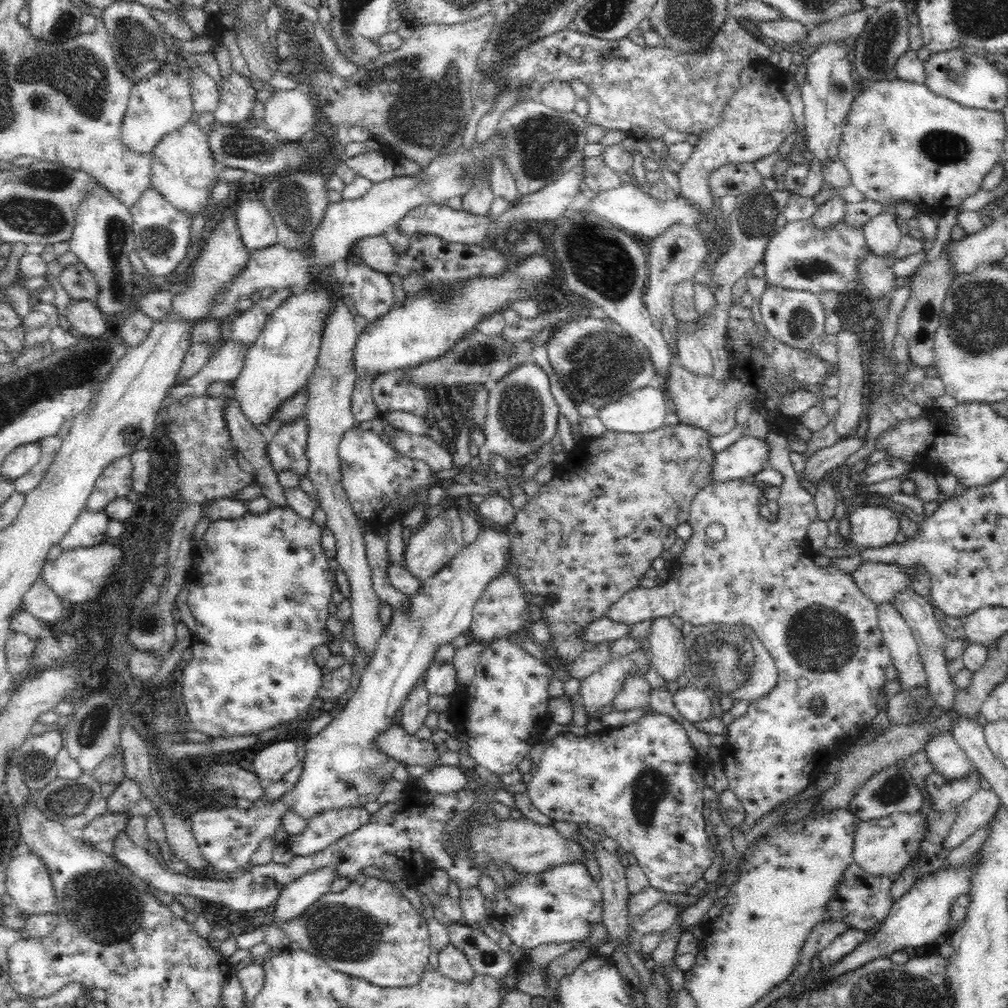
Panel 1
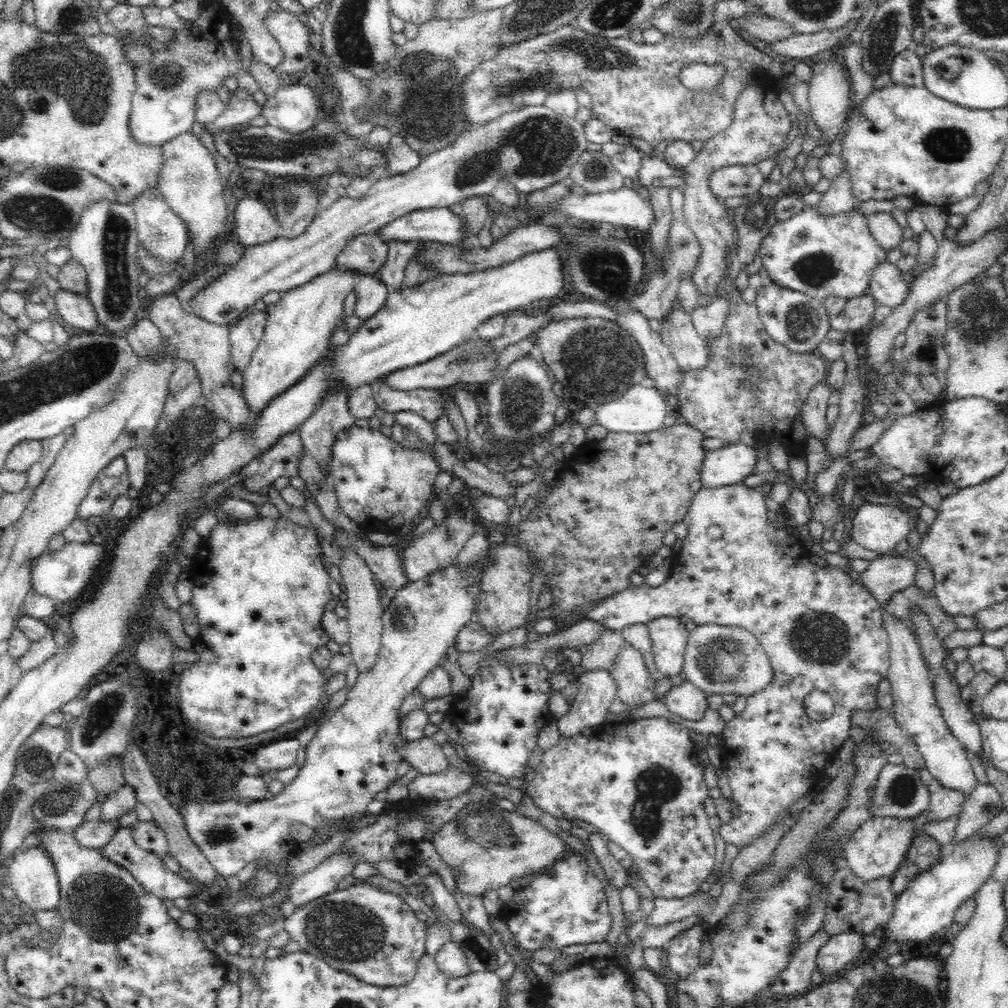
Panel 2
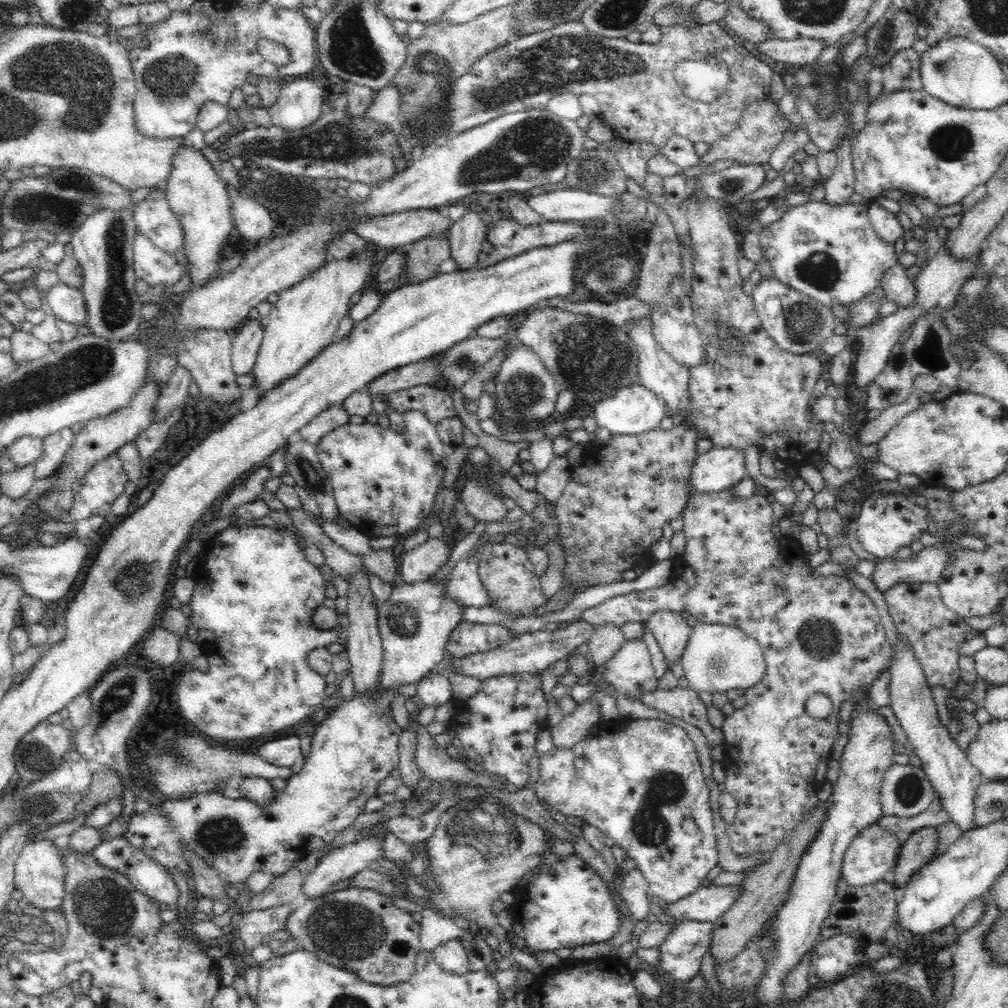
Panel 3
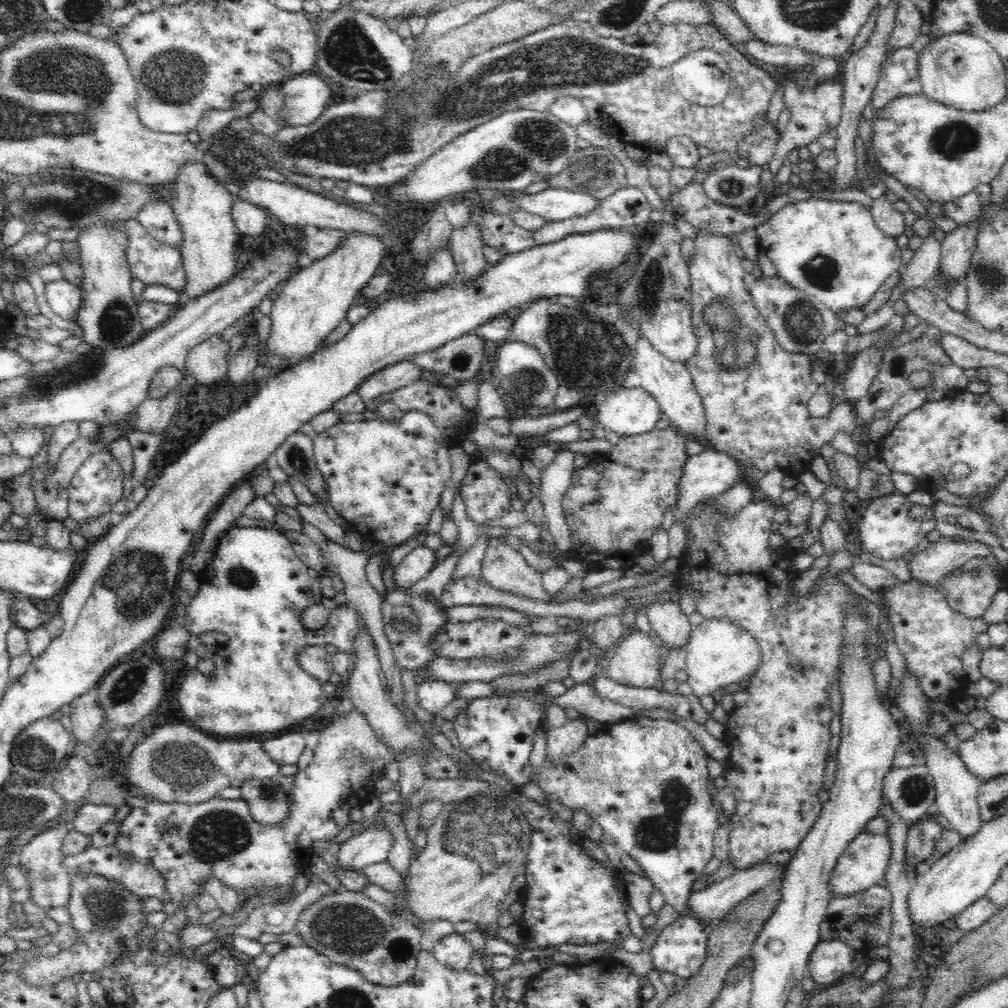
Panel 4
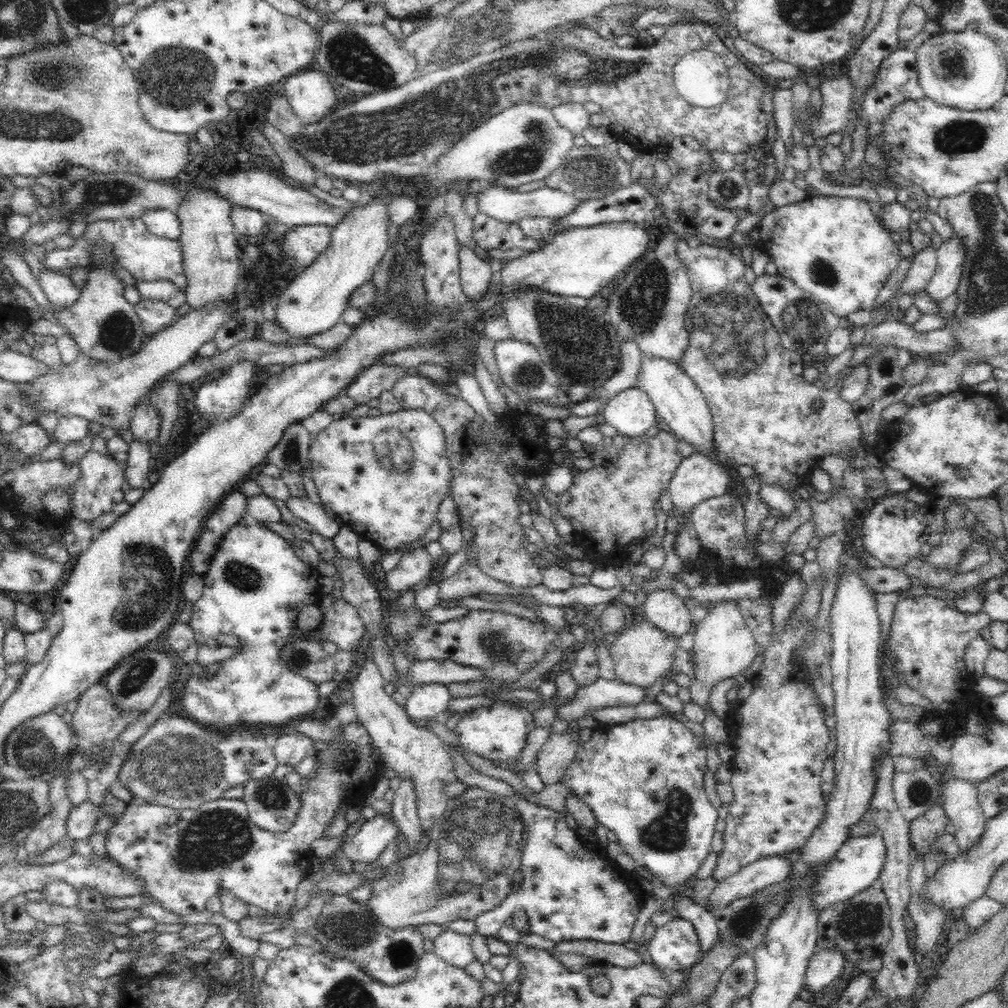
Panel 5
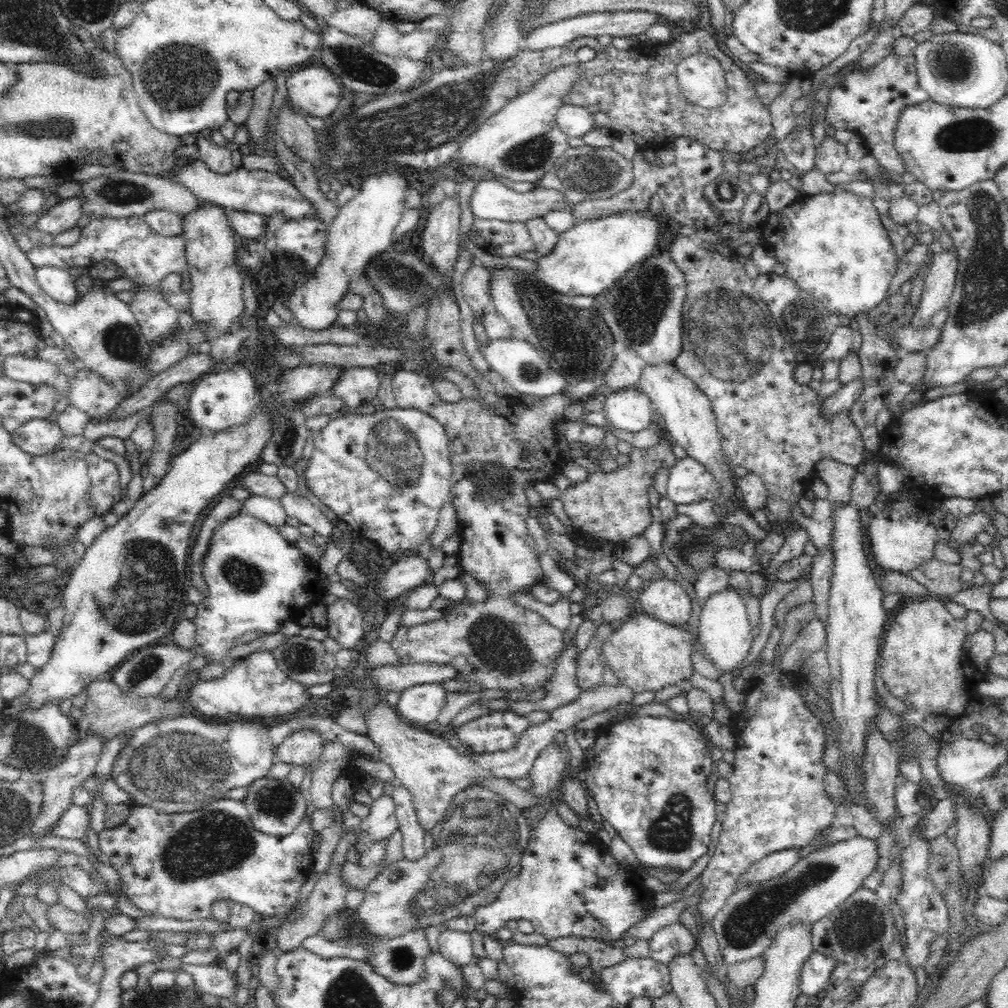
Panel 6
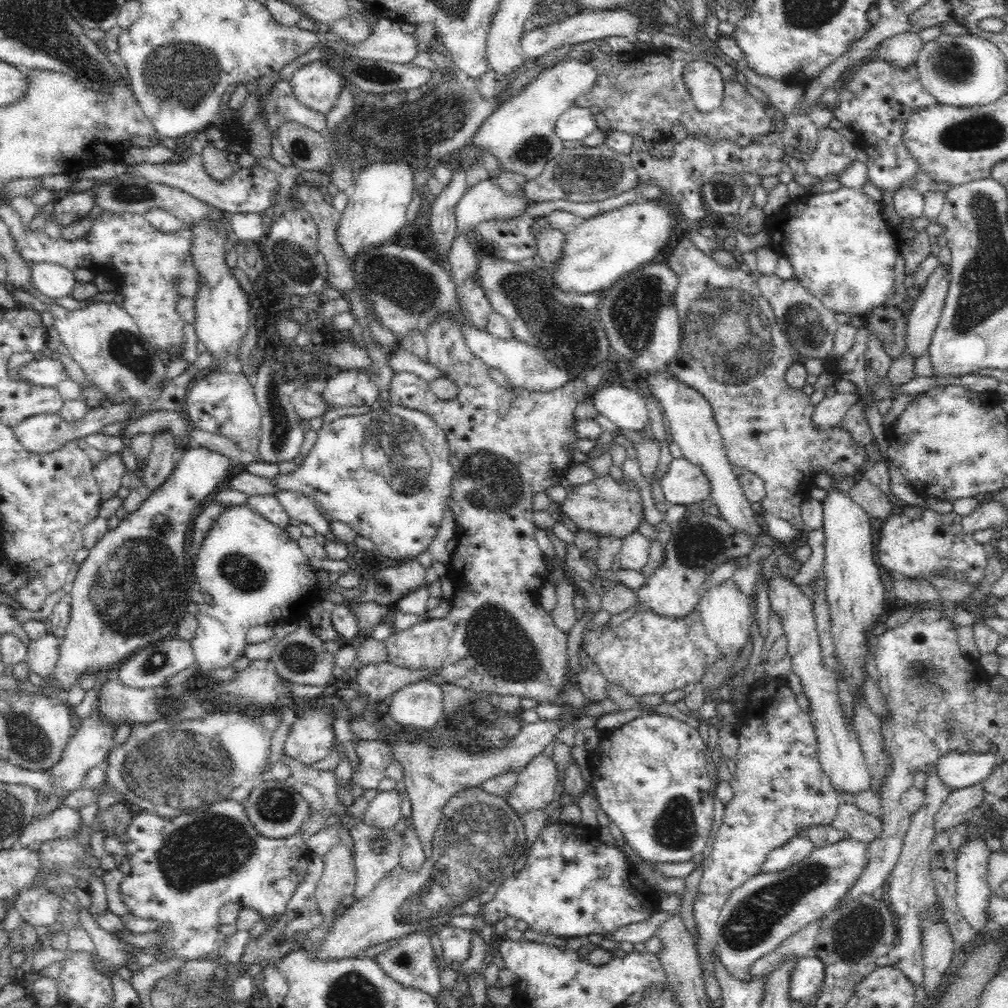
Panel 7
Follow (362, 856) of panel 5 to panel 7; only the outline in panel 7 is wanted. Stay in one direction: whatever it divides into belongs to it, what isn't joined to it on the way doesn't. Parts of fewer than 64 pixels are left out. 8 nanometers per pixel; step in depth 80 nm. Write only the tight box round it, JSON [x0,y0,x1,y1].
[362,789,402,828]

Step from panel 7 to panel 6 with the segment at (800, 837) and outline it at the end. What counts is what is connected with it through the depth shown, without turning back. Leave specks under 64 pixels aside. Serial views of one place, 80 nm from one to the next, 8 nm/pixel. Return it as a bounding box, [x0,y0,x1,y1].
[739,846,802,888]

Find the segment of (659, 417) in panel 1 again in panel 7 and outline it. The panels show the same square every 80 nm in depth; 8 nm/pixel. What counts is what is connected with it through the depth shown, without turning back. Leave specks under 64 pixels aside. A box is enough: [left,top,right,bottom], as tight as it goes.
[590,381,649,431]

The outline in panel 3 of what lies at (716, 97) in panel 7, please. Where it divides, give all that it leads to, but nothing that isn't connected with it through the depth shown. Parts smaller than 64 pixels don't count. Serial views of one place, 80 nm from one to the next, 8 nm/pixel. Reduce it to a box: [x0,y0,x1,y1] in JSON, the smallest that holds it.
[672,55,728,103]

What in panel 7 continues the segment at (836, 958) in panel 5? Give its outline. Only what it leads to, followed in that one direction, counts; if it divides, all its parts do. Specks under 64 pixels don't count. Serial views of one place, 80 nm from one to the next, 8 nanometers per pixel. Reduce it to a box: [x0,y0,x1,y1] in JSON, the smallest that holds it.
[788,956,824,1004]

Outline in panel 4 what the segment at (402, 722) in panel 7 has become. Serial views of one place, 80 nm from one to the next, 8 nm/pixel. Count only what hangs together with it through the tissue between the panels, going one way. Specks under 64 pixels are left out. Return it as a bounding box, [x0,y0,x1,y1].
[416,680,456,716]

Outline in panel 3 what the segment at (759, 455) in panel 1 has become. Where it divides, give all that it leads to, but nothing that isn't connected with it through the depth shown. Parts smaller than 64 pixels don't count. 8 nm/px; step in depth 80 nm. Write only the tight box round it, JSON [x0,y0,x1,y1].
[690,447,749,496]

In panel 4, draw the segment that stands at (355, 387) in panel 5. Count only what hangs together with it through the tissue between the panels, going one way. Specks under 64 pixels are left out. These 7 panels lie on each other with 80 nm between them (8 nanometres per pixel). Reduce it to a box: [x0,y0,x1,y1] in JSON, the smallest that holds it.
[355,361,428,402]

